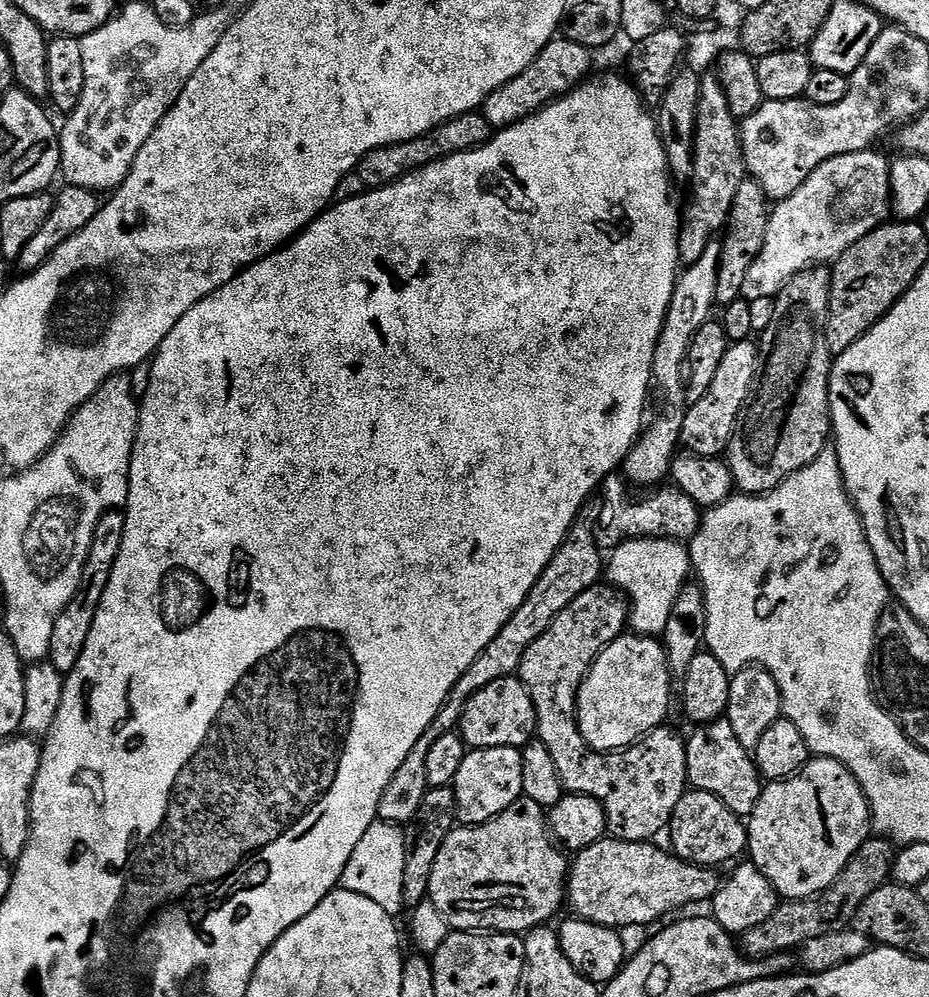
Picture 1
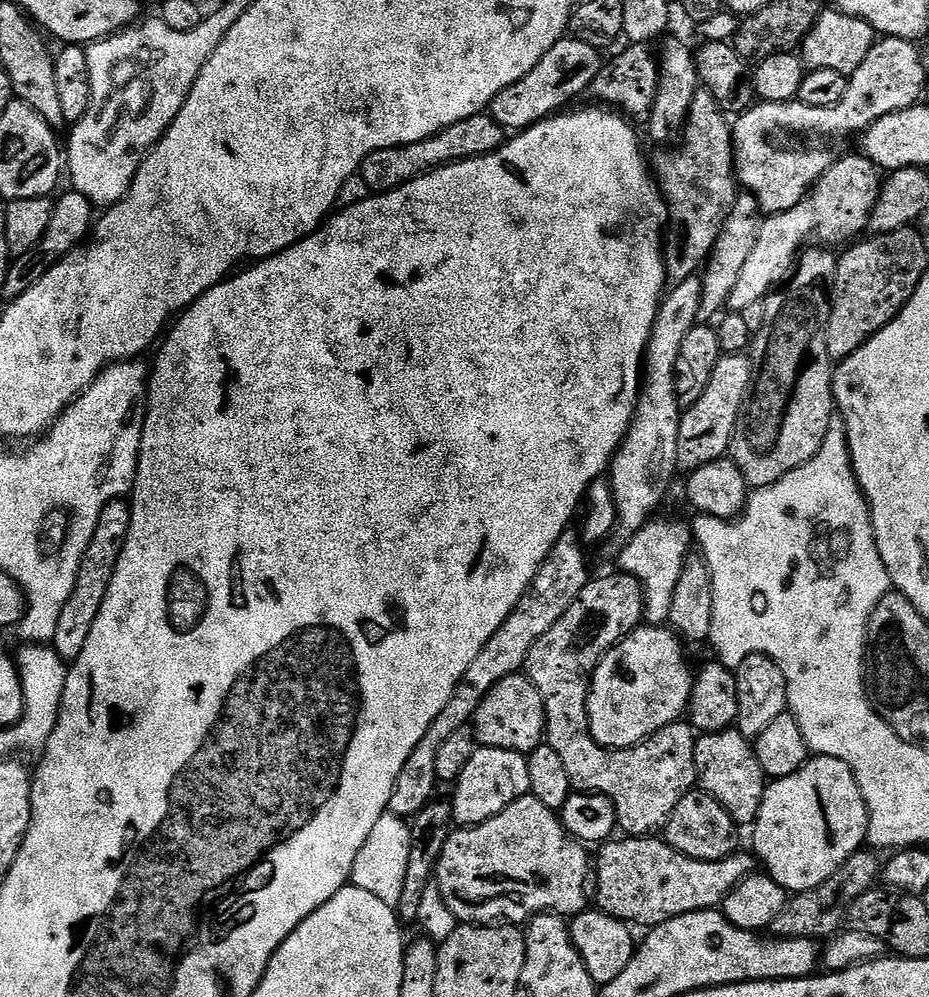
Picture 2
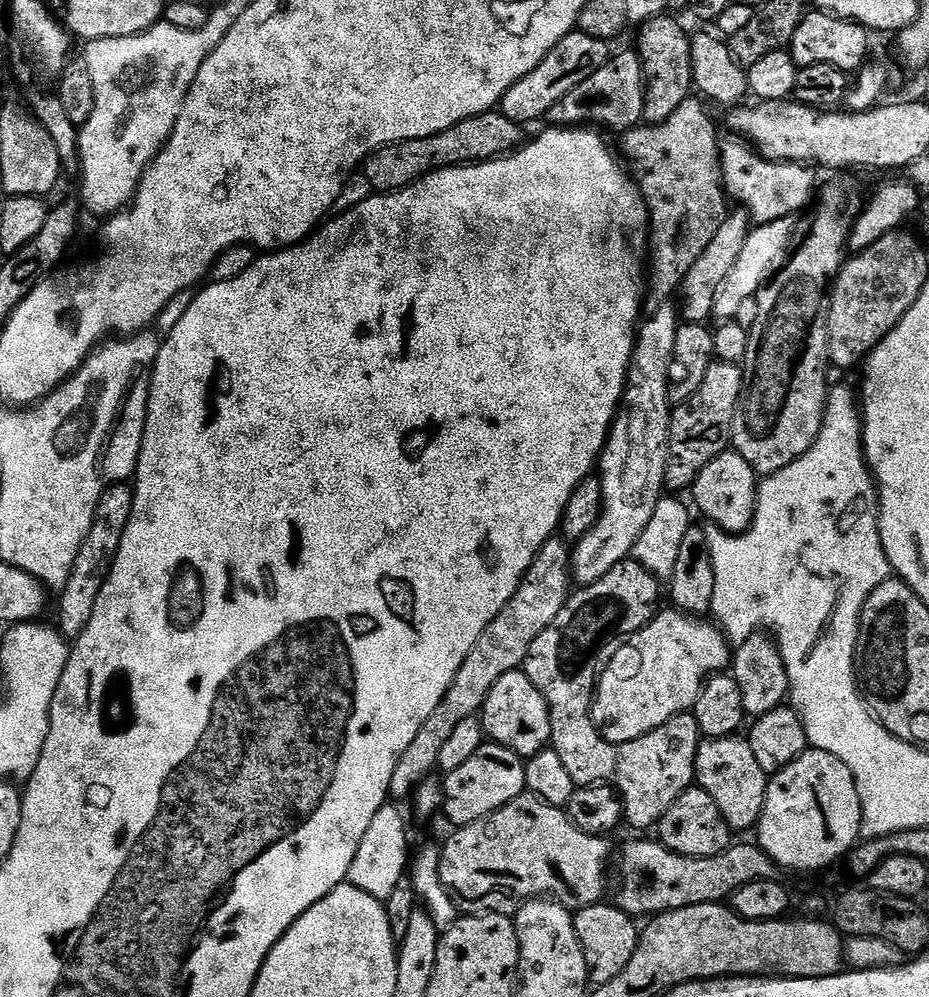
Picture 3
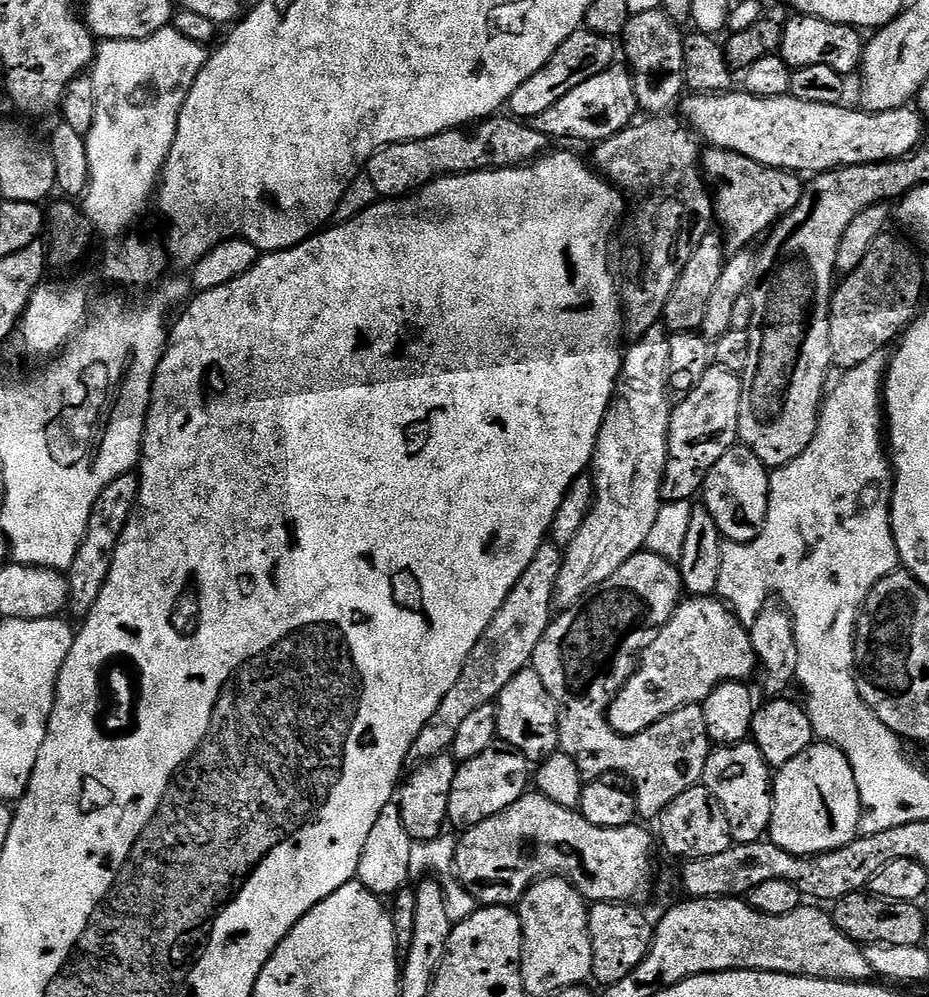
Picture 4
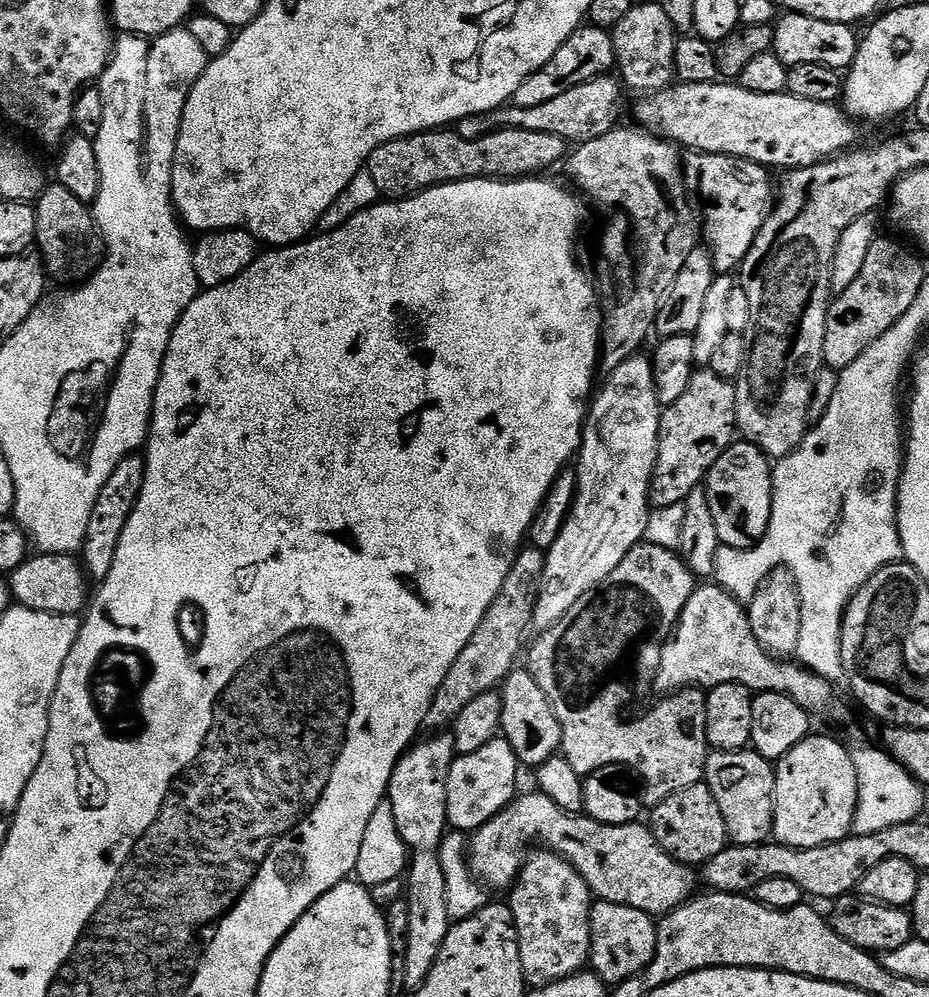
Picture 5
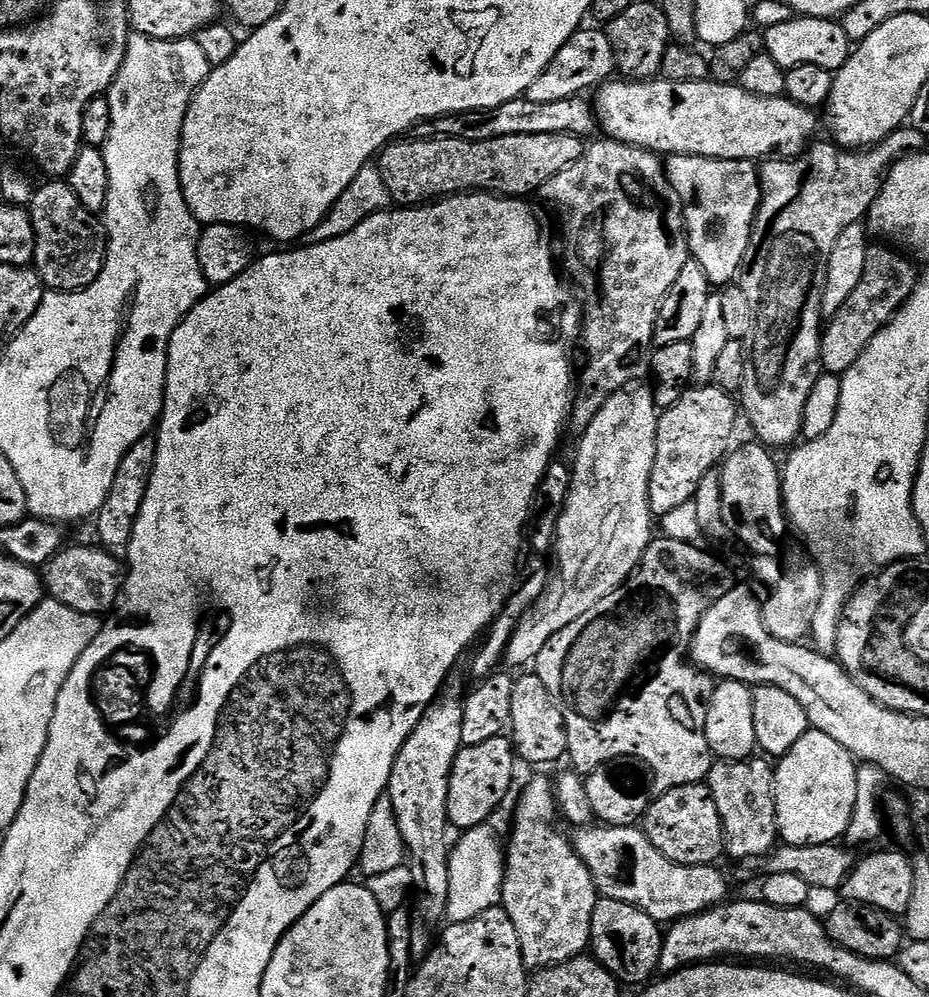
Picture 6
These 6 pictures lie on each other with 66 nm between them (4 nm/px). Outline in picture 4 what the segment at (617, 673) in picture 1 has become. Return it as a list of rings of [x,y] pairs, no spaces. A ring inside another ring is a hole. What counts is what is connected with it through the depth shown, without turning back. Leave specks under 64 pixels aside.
[[[697,596],[685,599],[676,608],[676,613],[655,633],[648,644],[636,673],[620,688],[620,693],[611,697],[608,705],[608,724],[619,736],[633,736],[674,710],[687,708],[689,704],[703,705],[704,699],[720,684],[727,680],[747,681],[752,671],[757,671],[756,651],[752,645],[749,629],[745,627],[735,612],[719,598]]]

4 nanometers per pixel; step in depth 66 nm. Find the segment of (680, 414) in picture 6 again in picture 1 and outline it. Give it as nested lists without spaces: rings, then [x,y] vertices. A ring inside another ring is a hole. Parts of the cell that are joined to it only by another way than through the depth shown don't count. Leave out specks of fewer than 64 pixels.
[[[752,340],[729,343],[722,363],[714,374],[714,382],[710,382],[710,390],[706,390],[706,394],[702,394],[698,402],[687,405],[684,412],[680,443],[691,455],[720,458],[727,453],[738,422],[738,414],[752,389],[759,357],[757,345]]]

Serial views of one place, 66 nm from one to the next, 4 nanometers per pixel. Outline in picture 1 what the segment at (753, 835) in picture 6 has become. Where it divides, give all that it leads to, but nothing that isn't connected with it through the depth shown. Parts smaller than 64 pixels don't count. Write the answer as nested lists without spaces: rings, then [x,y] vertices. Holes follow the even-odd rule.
[[[721,718],[715,720],[713,724],[702,724],[695,729],[696,732],[691,737],[687,737],[686,743],[686,766],[688,767],[688,782],[695,791],[709,792],[714,794],[714,798],[722,798],[722,802],[726,802],[726,806],[730,806],[730,810],[734,810],[734,814],[738,814],[742,818],[751,816],[754,806],[758,806],[758,798],[760,797],[760,789],[762,787],[762,777],[760,771],[756,768],[756,761],[753,753],[743,748],[738,742],[738,738],[734,736],[731,730],[730,722]]]

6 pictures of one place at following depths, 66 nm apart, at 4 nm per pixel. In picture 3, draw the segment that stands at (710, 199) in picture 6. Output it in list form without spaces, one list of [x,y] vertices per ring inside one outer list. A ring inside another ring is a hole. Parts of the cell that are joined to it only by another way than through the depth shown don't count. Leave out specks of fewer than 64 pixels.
[[[732,138],[720,149],[720,169],[724,175],[724,190],[733,201],[736,200],[741,209],[752,217],[757,225],[769,224],[775,220],[787,220],[795,217],[795,212],[800,212],[808,203],[813,203],[816,192],[816,176],[807,164],[791,164],[785,160],[767,160],[748,142],[740,138]]]

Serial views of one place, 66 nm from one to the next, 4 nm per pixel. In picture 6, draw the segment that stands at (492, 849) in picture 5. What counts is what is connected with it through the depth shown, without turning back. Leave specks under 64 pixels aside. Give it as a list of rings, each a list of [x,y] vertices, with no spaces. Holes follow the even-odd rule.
[[[589,826],[579,829],[575,835],[576,852],[586,862],[597,893],[605,900],[638,906],[638,910],[650,914],[661,926],[671,925],[685,916],[709,912],[729,899],[728,880],[716,864],[686,866],[670,862],[639,827]]]

